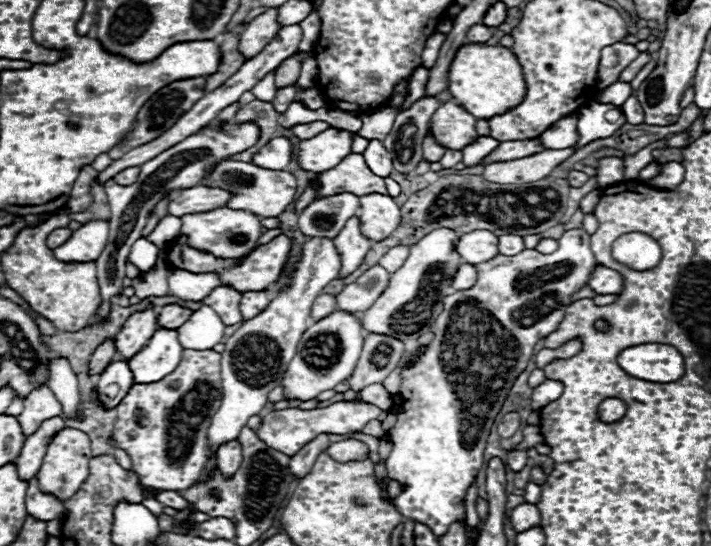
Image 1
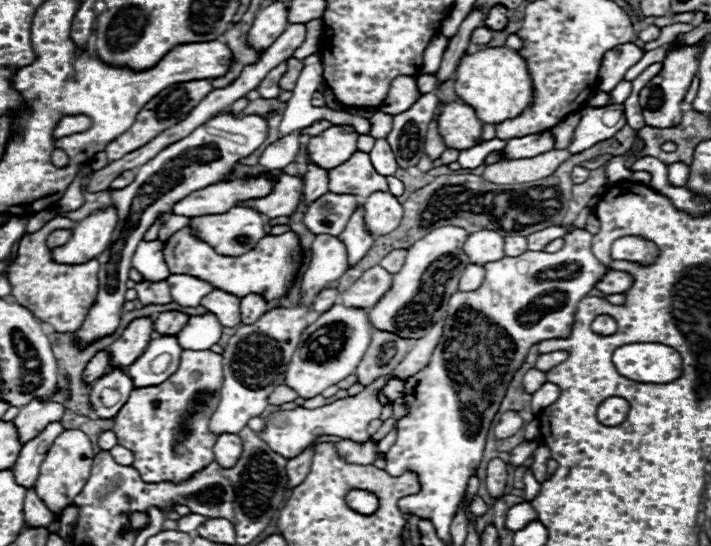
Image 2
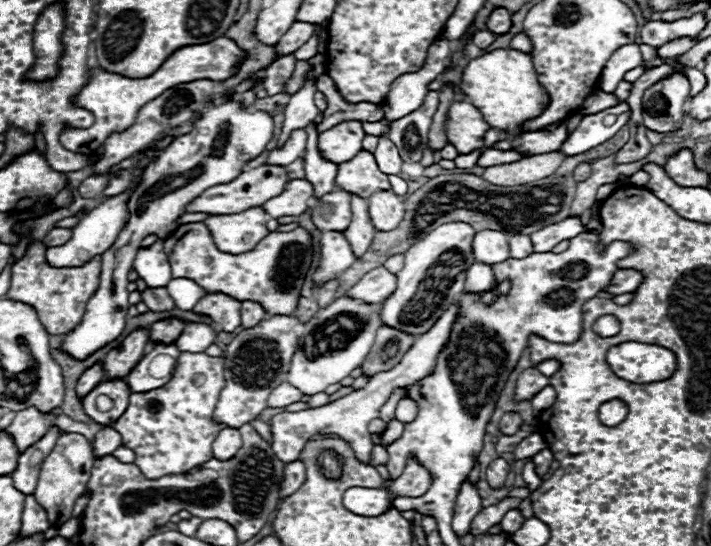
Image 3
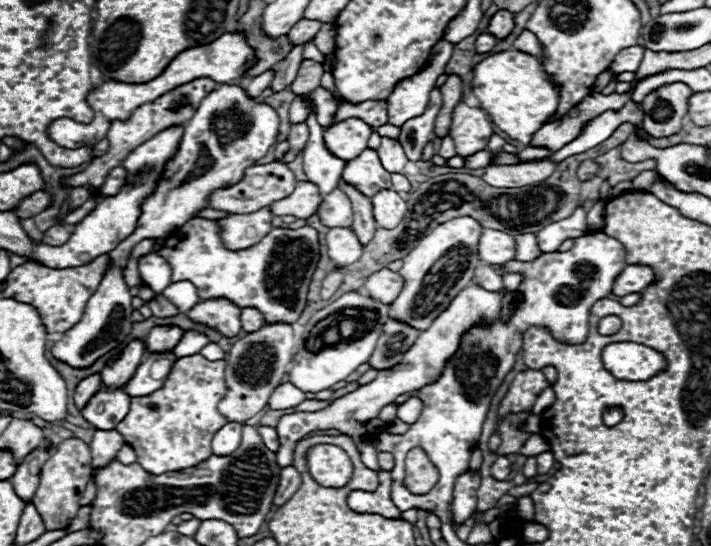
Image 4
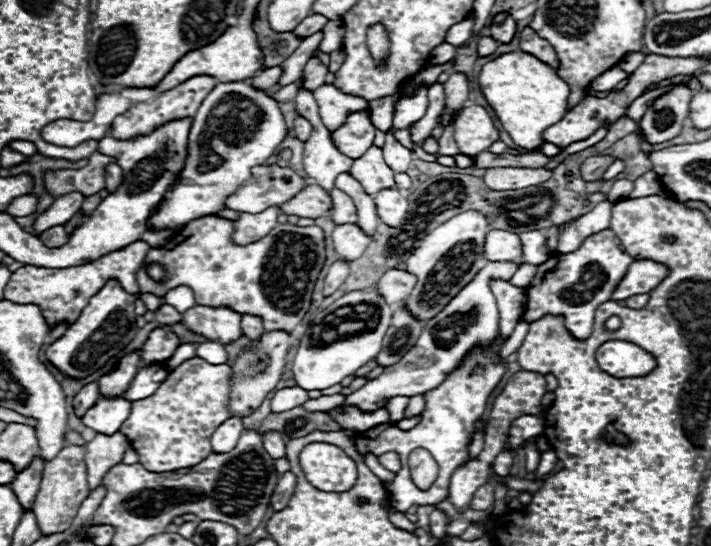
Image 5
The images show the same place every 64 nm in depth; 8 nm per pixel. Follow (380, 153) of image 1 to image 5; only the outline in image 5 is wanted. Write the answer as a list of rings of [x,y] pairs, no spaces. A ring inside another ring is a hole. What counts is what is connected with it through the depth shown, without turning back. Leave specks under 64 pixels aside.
[[[386,134],[386,144],[382,146],[384,150],[384,160],[386,164],[390,164],[390,168],[394,168],[394,172],[406,172],[414,160],[414,154],[404,148],[394,134]]]

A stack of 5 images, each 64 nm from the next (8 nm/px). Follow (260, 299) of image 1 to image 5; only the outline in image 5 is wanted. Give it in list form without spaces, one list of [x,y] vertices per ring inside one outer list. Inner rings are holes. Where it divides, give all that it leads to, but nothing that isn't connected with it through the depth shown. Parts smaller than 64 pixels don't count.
[[[248,314],[242,316],[242,334],[248,340],[258,340],[258,336],[262,336],[262,332],[264,332],[264,328],[262,328],[262,320],[258,316],[248,316]]]

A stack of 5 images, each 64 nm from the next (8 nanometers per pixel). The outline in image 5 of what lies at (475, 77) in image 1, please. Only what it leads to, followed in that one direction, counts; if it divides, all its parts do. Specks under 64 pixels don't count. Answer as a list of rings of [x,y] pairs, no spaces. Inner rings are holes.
[[[508,52],[488,62],[480,72],[480,88],[494,108],[504,130],[524,150],[536,150],[544,144],[542,132],[566,116],[570,86],[562,82],[554,68],[526,52]]]

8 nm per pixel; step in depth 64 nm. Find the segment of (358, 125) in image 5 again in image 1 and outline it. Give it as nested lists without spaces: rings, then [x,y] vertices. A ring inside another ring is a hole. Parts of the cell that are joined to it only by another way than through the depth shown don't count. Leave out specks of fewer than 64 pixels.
[[[328,128],[298,146],[298,162],[308,172],[324,172],[340,164],[352,152],[354,134],[348,130]]]

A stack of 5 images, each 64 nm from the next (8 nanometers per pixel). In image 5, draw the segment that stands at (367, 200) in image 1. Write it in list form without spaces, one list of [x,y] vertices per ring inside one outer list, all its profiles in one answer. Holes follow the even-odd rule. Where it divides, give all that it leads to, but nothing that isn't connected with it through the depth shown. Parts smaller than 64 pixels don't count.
[[[396,188],[380,190],[378,194],[374,194],[374,202],[376,202],[378,216],[384,224],[388,224],[388,226],[402,224],[406,212],[408,212],[408,200]]]

